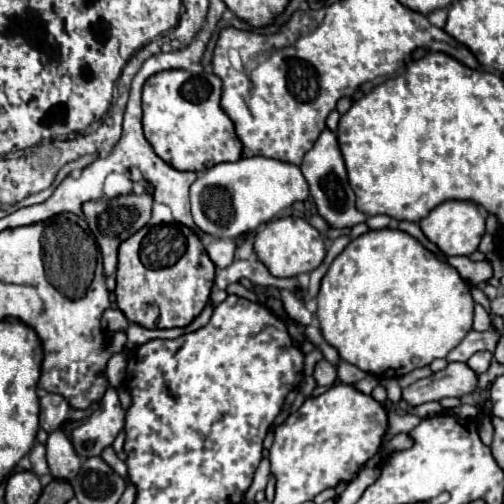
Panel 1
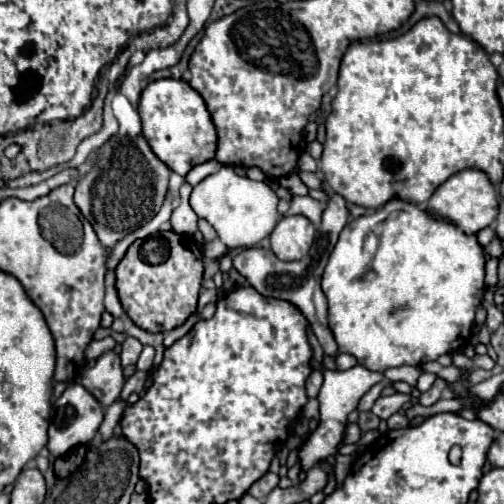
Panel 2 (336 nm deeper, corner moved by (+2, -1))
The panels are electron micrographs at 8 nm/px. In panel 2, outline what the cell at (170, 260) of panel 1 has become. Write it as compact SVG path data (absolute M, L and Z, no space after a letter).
M162 232L156 238L146 238L146 240L134 240L128 248L128 252L124 254L124 258L120 260L120 264L116 266L116 290L118 290L118 298L122 302L124 312L128 314L128 318L148 330L148 332L170 332L178 326L182 326L194 312L196 312L196 304L198 304L198 292L200 292L200 284L202 284L202 274L204 274L204 266L202 266L202 252L200 252L200 244L196 240L192 240L190 236L180 236L176 232Z

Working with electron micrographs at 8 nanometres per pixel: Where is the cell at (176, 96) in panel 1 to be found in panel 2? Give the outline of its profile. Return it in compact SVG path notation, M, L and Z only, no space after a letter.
M174 78L150 82L141 93L138 110L142 134L152 152L156 152L156 156L176 174L186 176L192 166L216 158L216 126L212 124L212 116L208 116L202 96L188 82Z

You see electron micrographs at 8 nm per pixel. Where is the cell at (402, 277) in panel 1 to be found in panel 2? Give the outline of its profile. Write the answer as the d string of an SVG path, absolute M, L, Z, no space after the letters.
M396 198L344 226L324 270L322 290L328 298L328 322L338 352L352 354L358 364L374 372L396 366L422 366L470 342L472 322L484 298L484 256L476 236L466 236L458 226L436 220L418 206Z

